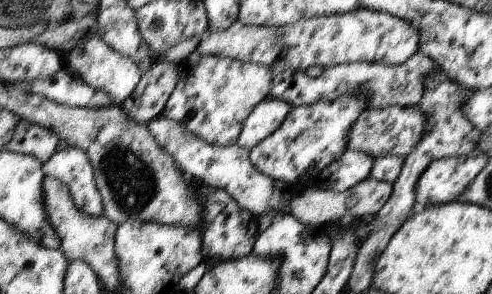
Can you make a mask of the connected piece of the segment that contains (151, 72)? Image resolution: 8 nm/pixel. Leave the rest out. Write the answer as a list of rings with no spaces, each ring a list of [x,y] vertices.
[[[169,61],[154,62],[153,66],[142,74],[133,92],[122,102],[121,108],[126,115],[139,124],[147,125],[155,117],[163,114],[166,102],[179,82],[180,66],[181,64]]]

